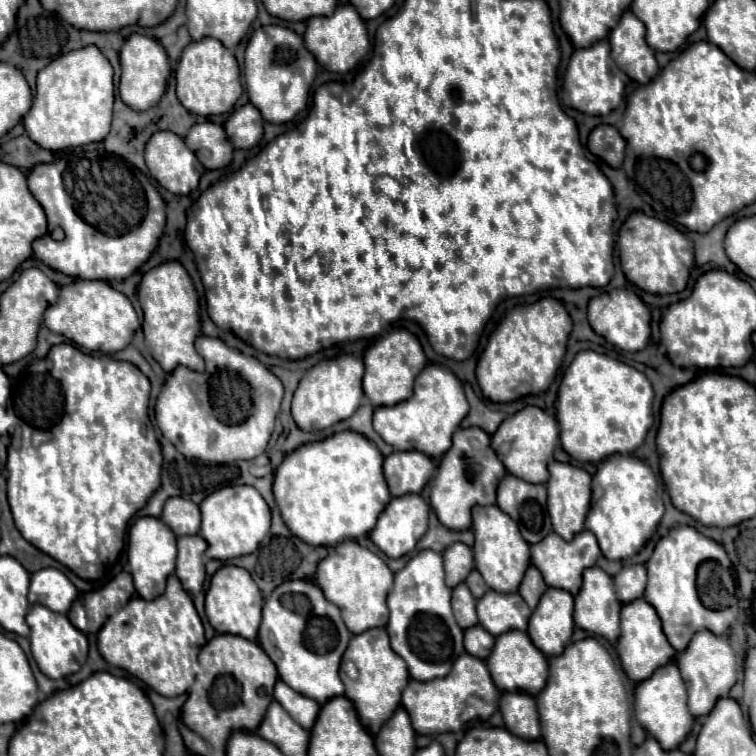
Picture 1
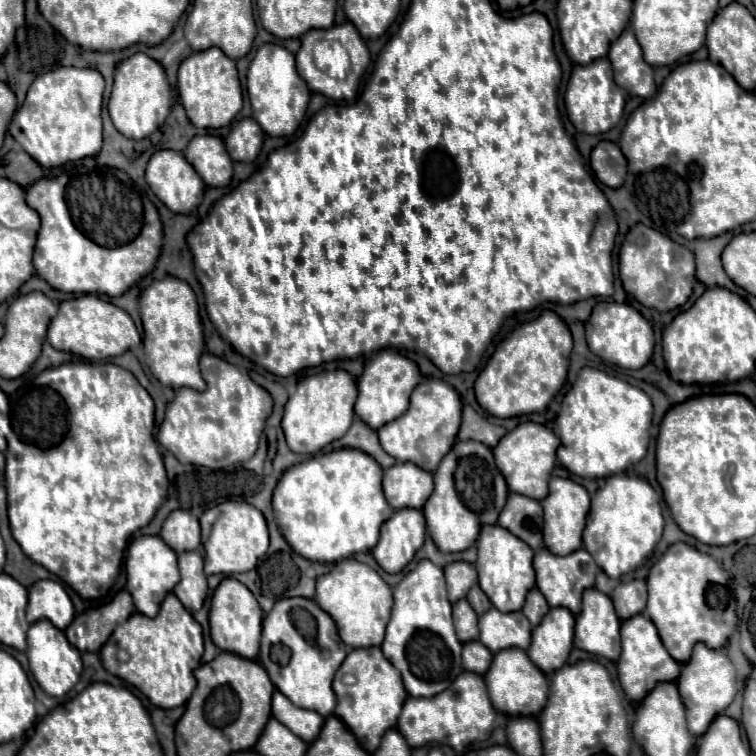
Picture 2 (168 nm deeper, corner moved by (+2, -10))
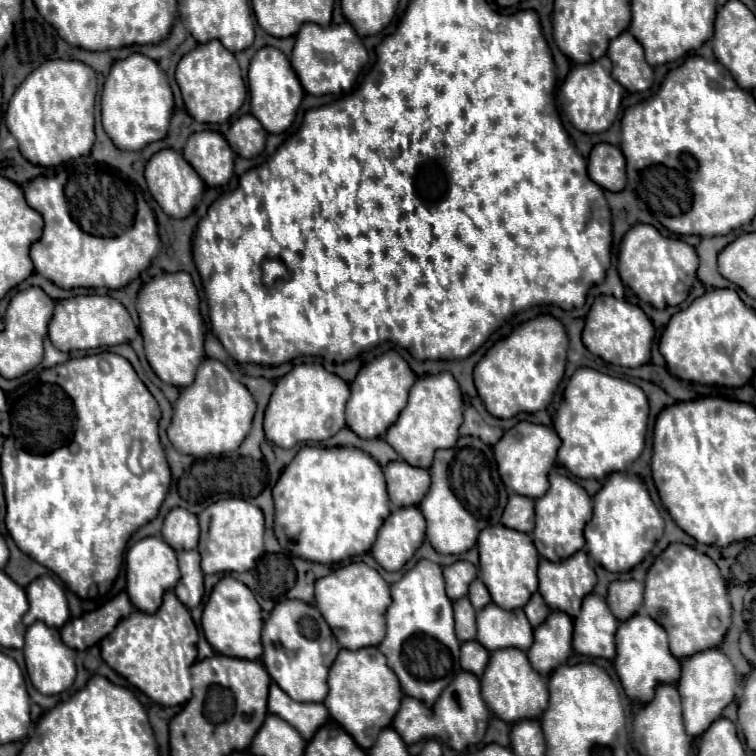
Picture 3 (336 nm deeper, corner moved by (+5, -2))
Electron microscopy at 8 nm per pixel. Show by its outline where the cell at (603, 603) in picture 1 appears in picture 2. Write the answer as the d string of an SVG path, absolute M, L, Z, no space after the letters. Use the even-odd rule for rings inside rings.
M595 588L585 590L583 612L575 626L575 648L615 662L621 654L619 626L621 620L613 610L613 602Z

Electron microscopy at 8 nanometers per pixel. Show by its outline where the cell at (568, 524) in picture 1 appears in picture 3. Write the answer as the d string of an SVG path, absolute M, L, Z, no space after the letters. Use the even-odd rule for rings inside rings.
M552 472L548 478L550 478L550 490L542 498L536 498L536 528L534 528L532 538L534 538L534 544L540 552L540 556L544 556L552 562L560 562L560 558L568 558L568 554L574 554L576 550L584 548L582 530L584 530L584 522L588 522L588 518L592 516L592 498L580 484L576 484L568 476Z

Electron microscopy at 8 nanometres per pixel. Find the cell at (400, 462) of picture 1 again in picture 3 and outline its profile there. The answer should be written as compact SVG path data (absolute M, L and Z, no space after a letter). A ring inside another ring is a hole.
M394 460L384 466L386 488L394 508L418 506L428 492L430 474L424 468L410 466L404 460Z

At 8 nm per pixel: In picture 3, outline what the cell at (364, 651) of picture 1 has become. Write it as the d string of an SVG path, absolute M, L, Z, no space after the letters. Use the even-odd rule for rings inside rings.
M374 646L360 650L342 648L330 668L328 688L330 692L324 700L324 706L328 706L330 716L340 722L340 726L344 726L344 730L348 730L348 734L352 734L356 744L364 750L374 744L380 730L392 724L392 718L404 696L396 674L388 668L384 654L380 654L380 650Z

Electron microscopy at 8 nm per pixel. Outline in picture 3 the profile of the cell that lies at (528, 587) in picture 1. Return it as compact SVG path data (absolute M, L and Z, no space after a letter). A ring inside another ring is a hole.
M532 594L532 598L528 600L528 604L524 606L524 612L528 614L528 620L532 622L532 626L536 628L540 622L544 622L544 618L548 616L550 608L546 606L546 602L540 598L540 594Z

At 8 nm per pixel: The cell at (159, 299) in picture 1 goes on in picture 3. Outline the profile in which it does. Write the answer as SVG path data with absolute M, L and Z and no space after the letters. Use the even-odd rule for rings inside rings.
M188 272L160 274L142 286L136 302L139 331L144 338L146 358L156 376L172 386L184 388L194 382L196 368L204 358L204 332L200 298Z

